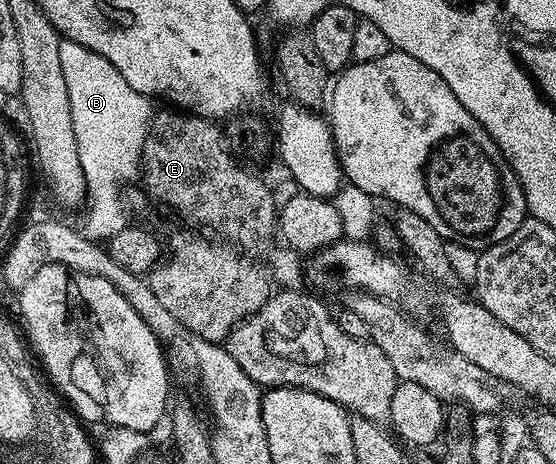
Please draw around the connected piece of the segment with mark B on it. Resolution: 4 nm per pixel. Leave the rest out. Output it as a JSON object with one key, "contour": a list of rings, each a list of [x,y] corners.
{"contour":[[[68,39],[60,46],[60,70],[67,83],[77,154],[86,182],[83,233],[90,240],[107,240],[128,226],[120,202],[121,184],[141,175],[144,138],[152,119],[151,101],[121,77],[100,54]]]}

